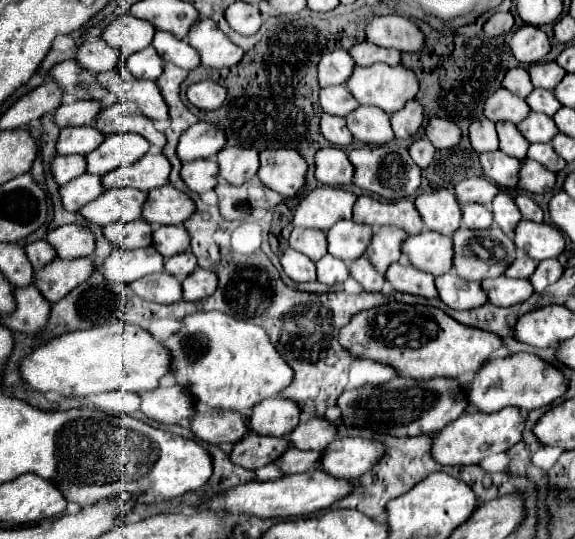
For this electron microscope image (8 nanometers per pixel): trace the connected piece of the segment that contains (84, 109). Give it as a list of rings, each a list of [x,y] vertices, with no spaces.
[[[76,101],[72,105],[60,105],[54,111],[54,123],[58,127],[80,127],[80,125],[92,125],[92,119],[96,111],[100,111],[100,103],[92,101]]]

